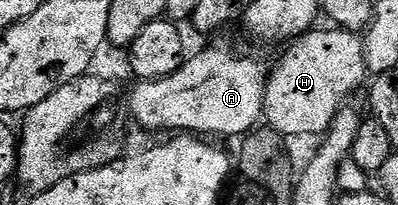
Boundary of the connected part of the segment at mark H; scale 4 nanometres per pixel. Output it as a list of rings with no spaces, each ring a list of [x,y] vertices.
[[[327,26],[321,32],[309,30],[287,45],[284,57],[271,69],[264,95],[263,119],[281,136],[318,134],[323,137],[334,122],[348,95],[363,82],[369,70],[363,39],[344,28]]]

